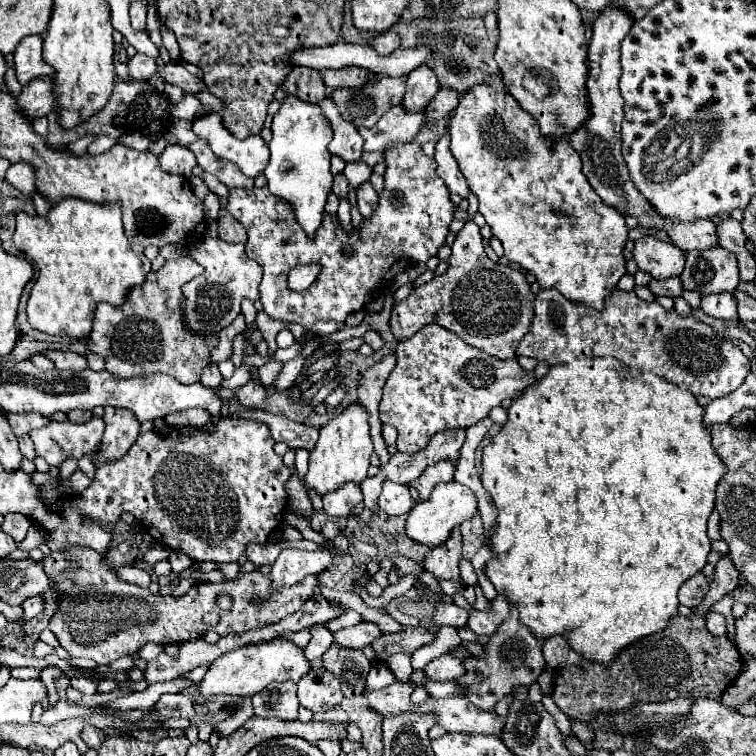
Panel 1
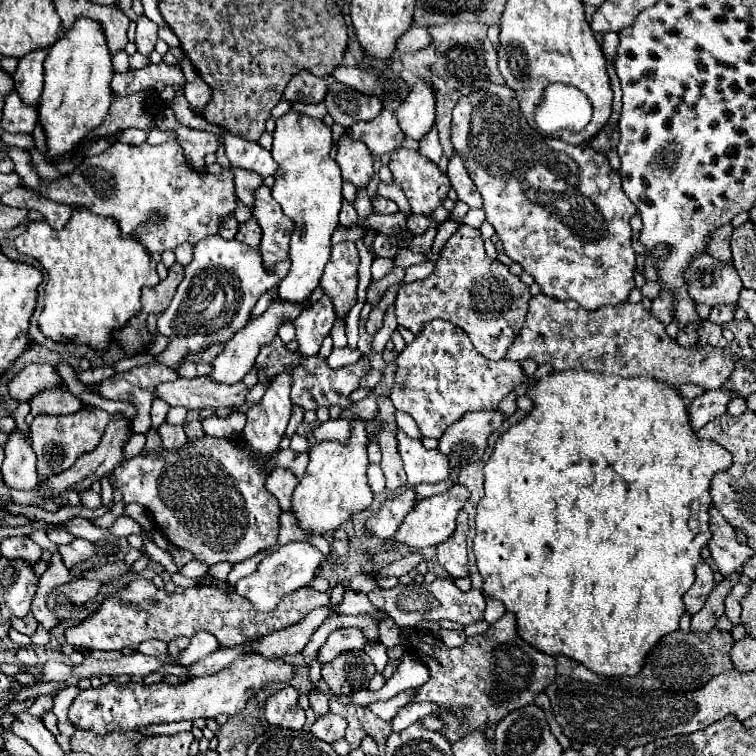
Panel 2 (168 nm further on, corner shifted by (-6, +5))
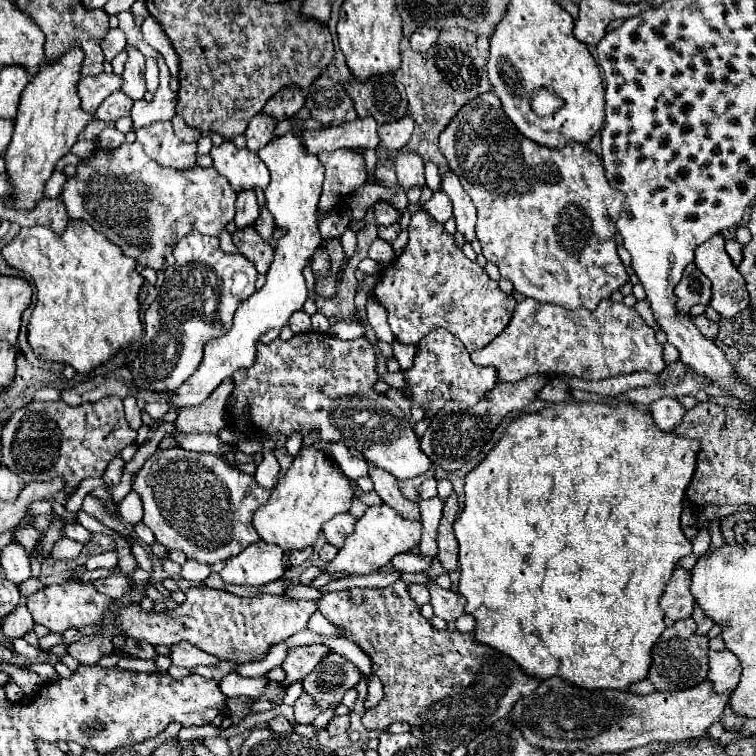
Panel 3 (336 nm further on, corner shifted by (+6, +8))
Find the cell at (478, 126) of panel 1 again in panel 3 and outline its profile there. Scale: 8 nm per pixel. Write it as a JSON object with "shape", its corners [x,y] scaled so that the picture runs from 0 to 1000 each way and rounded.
{"shape":[[[646,122],[619,135],[603,151],[593,172],[582,177],[582,201],[632,278],[630,315],[635,317],[640,341],[659,352],[661,365],[675,370],[683,386],[751,410],[786,410],[831,370],[831,360],[815,333],[815,288],[825,259],[804,243],[799,220],[783,198],[762,188],[746,198],[725,198],[693,183],[664,148],[653,122]]]}

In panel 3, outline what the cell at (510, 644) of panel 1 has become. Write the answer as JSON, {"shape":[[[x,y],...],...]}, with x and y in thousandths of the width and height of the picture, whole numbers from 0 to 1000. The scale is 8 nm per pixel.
{"shape":[[[532,767],[511,778],[460,778],[431,786],[421,794],[421,807],[434,823],[455,836],[455,844],[489,868],[492,892],[508,905],[505,929],[479,947],[479,958],[487,966],[511,966],[519,955],[540,955],[542,968],[553,979],[595,997],[601,989],[624,981],[638,966],[667,950],[685,923],[698,921],[714,905],[709,897],[693,897],[675,870],[646,860],[646,854],[630,854],[630,849],[624,849],[624,839],[574,833],[556,812],[556,802],[542,791],[540,772]]]}

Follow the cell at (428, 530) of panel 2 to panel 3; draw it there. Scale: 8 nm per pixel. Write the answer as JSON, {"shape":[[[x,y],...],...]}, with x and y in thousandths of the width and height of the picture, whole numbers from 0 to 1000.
{"shape":[[[511,667],[489,669],[474,685],[468,704],[455,717],[455,722],[447,728],[444,738],[439,743],[434,743],[434,749],[429,751],[429,757],[434,757],[434,759],[452,757],[452,759],[463,759],[463,762],[466,759],[495,759],[505,749],[511,749],[524,733],[548,728],[553,722],[553,717],[556,717],[556,701],[558,701],[556,690],[534,690]]]}

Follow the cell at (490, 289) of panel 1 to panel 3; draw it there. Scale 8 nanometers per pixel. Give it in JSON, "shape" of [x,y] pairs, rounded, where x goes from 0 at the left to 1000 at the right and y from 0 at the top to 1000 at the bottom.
{"shape":[[[561,275],[545,283],[540,296],[540,323],[534,333],[505,357],[503,373],[495,378],[492,392],[511,407],[513,429],[526,452],[553,458],[553,450],[558,450],[569,437],[590,434],[616,458],[619,466],[648,455],[672,431],[683,407],[680,392],[667,389],[659,376],[646,368],[632,347],[619,344],[614,333],[601,323],[601,312],[587,304],[587,296],[577,294]]]}

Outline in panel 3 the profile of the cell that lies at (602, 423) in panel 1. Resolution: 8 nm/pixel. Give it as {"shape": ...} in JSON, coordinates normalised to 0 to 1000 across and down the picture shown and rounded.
{"shape":[[[820,529],[817,540],[778,532],[741,532],[709,548],[693,548],[683,553],[672,563],[664,582],[646,598],[646,603],[627,622],[622,622],[622,627],[616,627],[614,675],[601,690],[601,704],[608,720],[606,780],[616,791],[614,810],[630,817],[630,852],[640,852],[664,862],[667,868],[677,870],[693,892],[712,899],[741,894],[757,907],[775,913],[831,913],[836,905],[854,899],[862,876],[862,854],[881,831],[878,810],[870,802],[873,783],[884,772],[894,743],[913,733],[913,717],[899,698],[899,680],[915,622],[921,619],[918,606],[921,582],[868,569],[868,563],[862,563],[862,553],[857,553],[857,545],[825,529]]]}

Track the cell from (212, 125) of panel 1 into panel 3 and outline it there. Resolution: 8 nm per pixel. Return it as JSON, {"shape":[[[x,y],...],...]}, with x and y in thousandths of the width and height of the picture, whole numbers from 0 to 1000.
{"shape":[[[296,188],[278,201],[283,222],[291,233],[302,235],[310,254],[352,249],[357,241],[354,222],[339,201],[328,196],[312,196],[307,188]]]}

